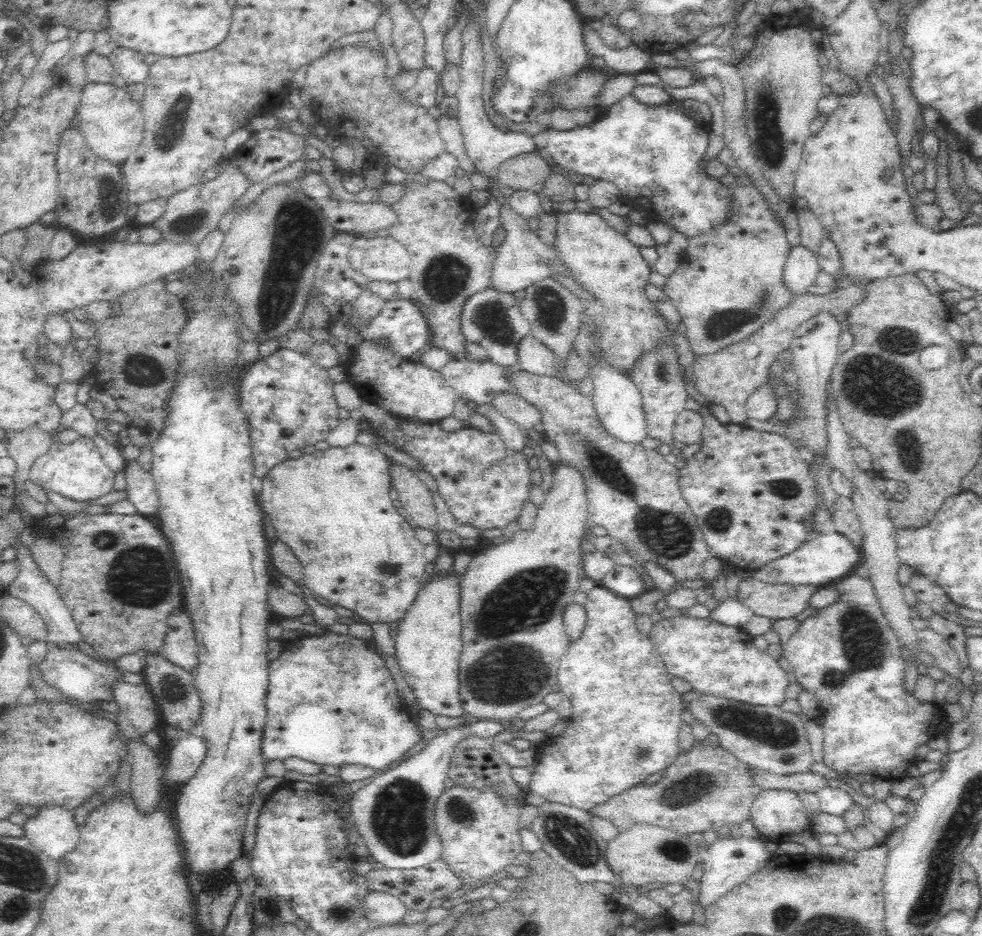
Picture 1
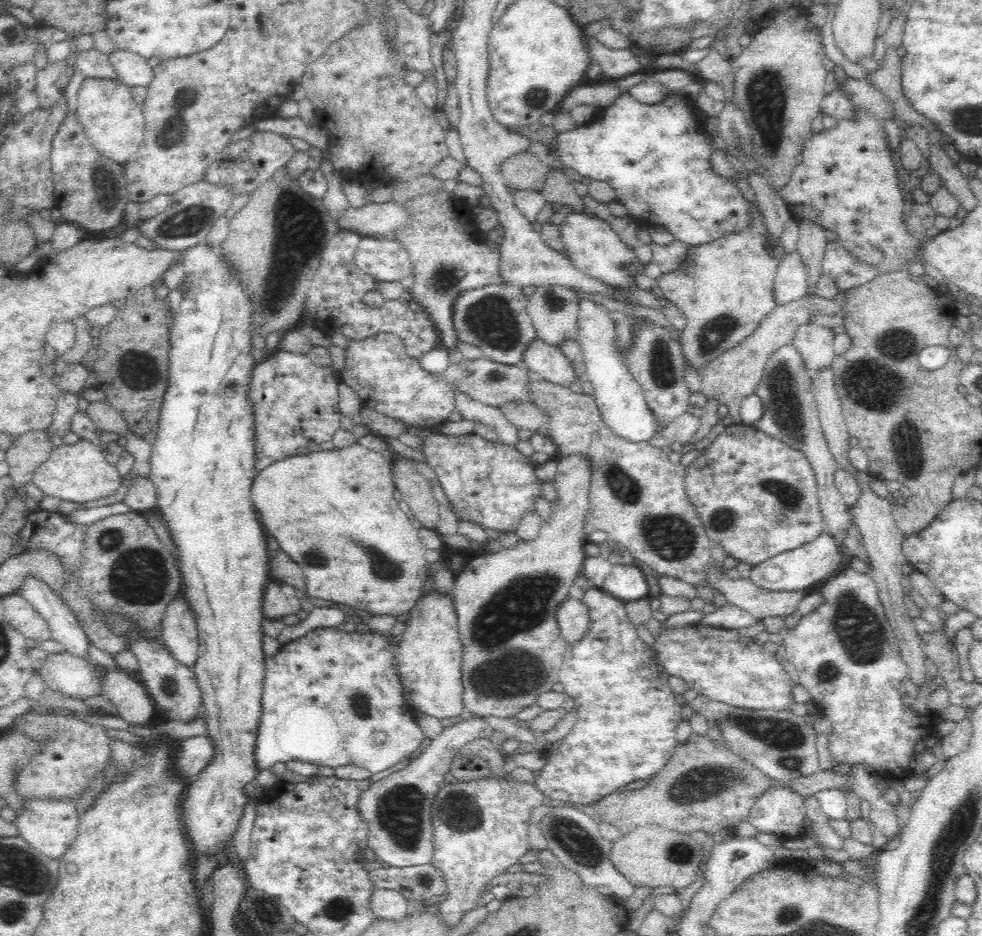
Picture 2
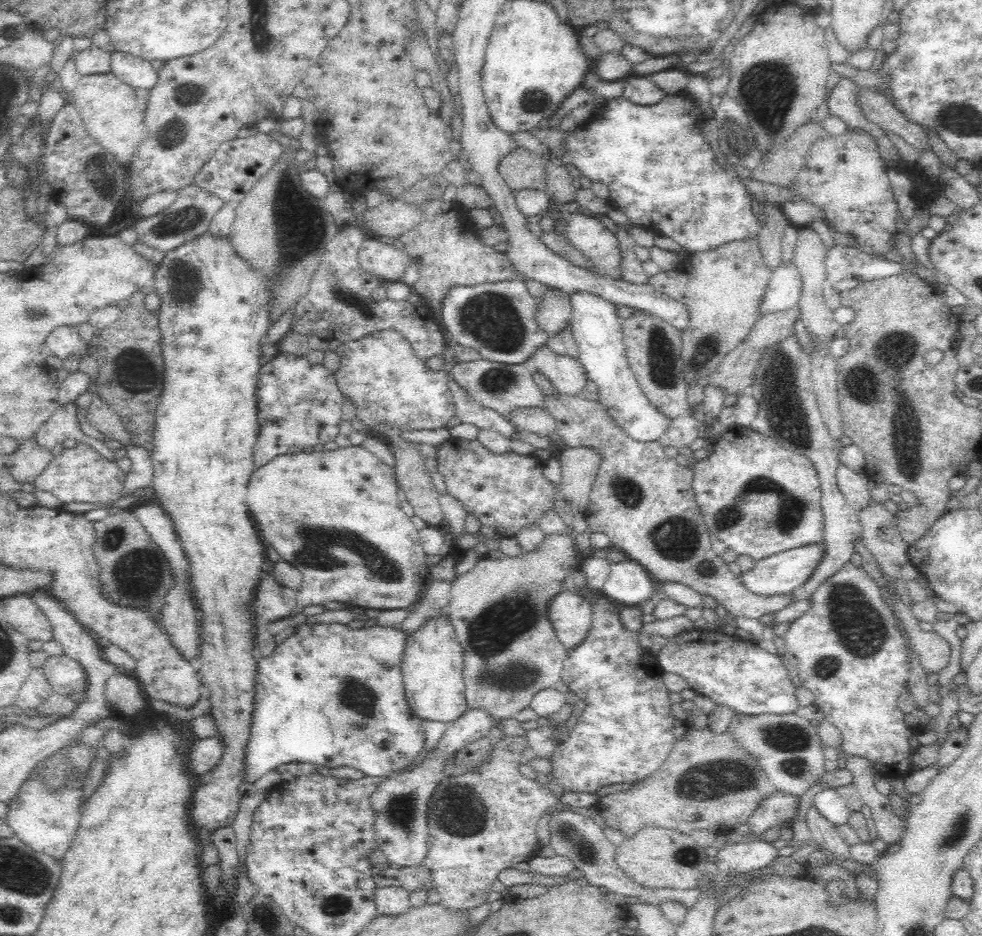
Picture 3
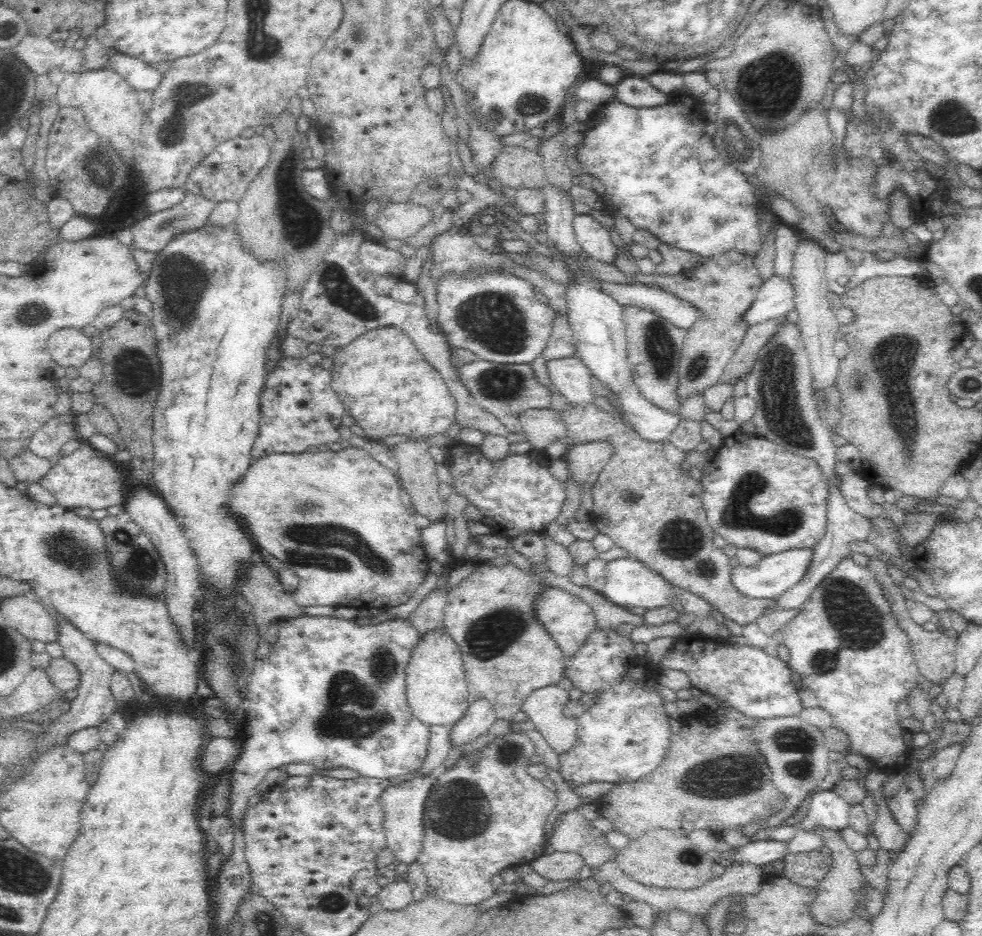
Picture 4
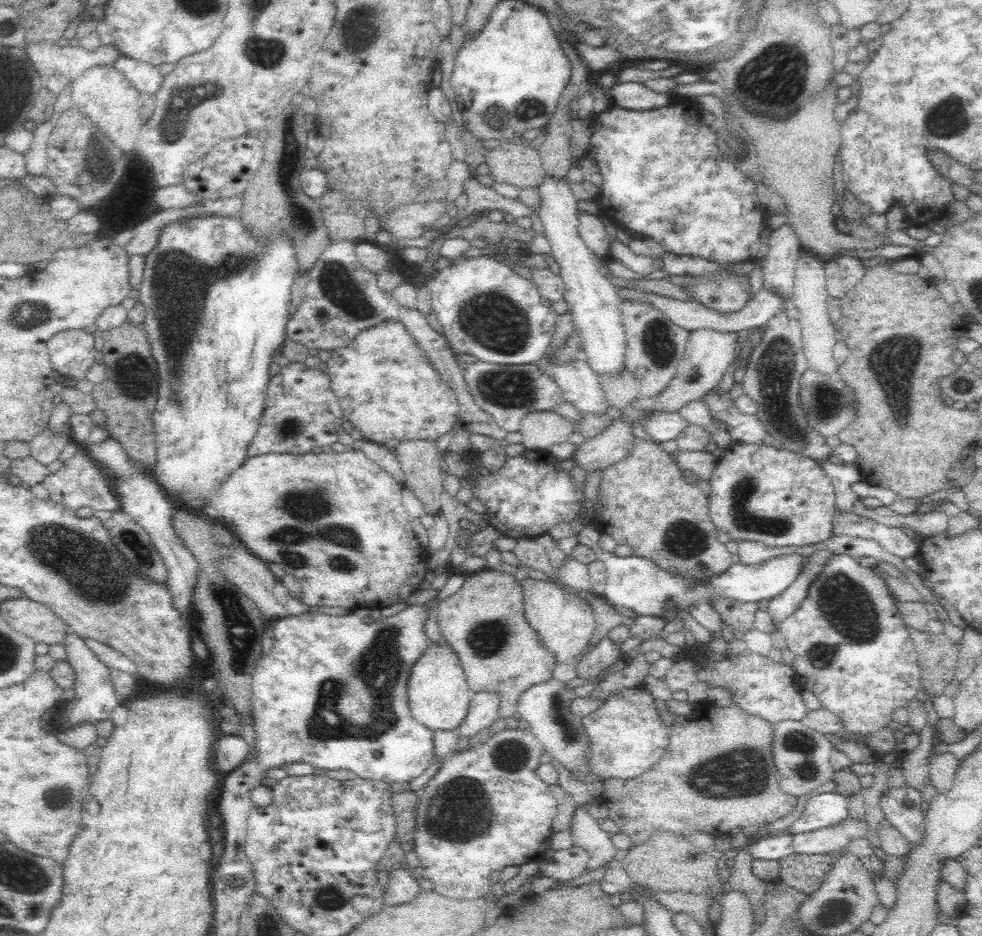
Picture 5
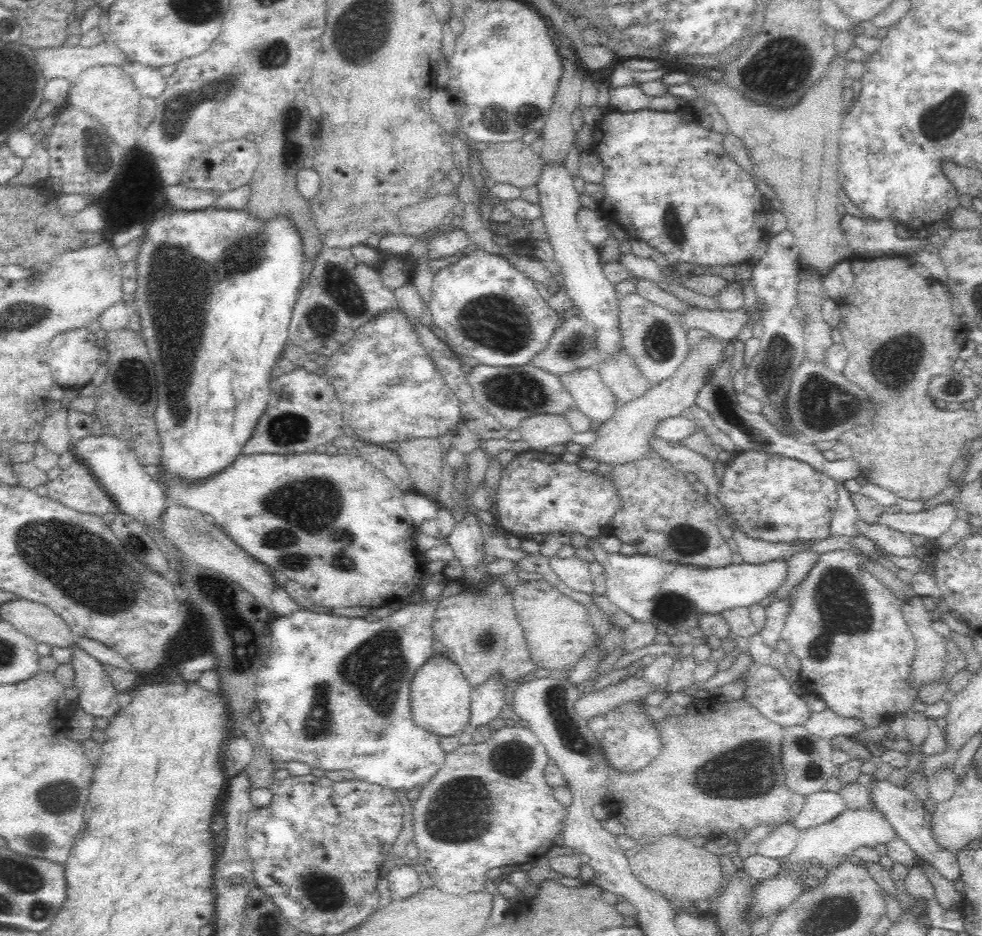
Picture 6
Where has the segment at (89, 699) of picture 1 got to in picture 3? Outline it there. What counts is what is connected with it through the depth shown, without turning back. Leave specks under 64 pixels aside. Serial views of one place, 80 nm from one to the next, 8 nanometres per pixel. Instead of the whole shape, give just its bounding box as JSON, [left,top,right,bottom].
[41,654,86,695]

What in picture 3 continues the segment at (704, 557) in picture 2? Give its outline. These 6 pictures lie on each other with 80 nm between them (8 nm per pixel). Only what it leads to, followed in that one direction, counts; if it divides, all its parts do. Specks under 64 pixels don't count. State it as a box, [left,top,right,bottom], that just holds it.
[543,393,792,619]

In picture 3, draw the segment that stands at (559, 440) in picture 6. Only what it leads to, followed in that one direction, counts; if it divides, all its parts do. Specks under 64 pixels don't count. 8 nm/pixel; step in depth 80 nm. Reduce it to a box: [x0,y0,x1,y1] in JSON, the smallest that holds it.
[511,407,558,438]

